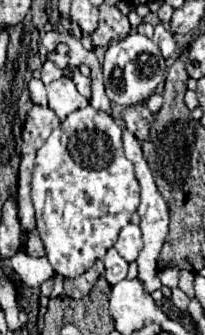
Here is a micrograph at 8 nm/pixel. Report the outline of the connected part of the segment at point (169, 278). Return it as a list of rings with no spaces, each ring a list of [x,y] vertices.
[[[165,268],[165,270],[161,272],[161,282],[163,282],[165,286],[169,286],[169,288],[175,288],[177,282],[179,282],[179,270],[177,270],[177,268]]]

